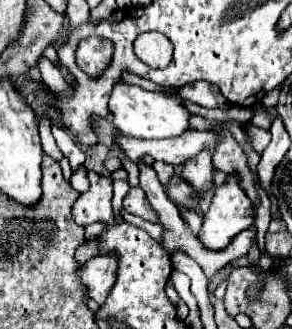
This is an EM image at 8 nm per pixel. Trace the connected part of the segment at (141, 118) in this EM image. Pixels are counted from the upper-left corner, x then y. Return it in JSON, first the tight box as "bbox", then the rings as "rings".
{"bbox":[110,82,192,138],"rings":[[[124,82],[116,84],[110,96],[110,112],[114,124],[126,136],[134,138],[178,138],[182,132],[192,130],[188,118],[190,112],[174,98],[168,98],[160,92],[146,92],[138,86],[128,86]]]}

